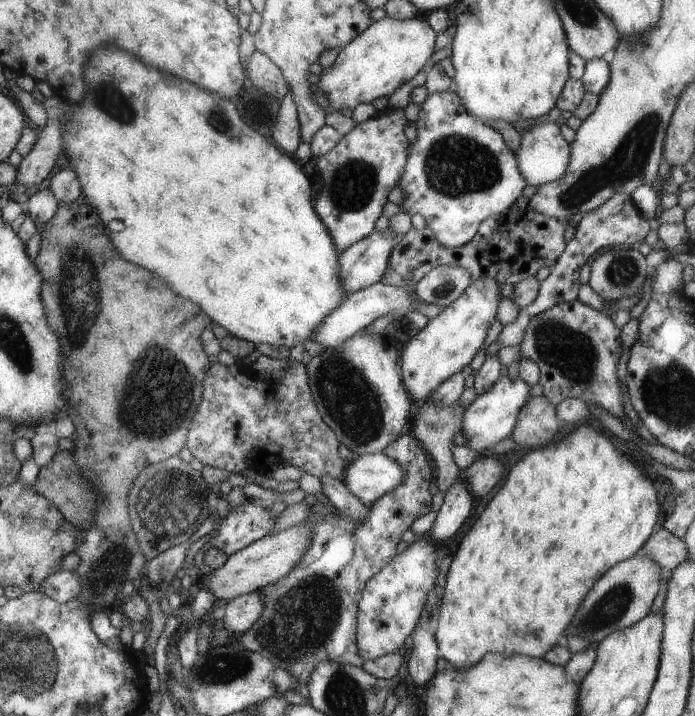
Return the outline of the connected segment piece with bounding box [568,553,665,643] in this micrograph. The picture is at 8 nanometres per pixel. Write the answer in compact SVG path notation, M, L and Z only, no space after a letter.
M636 553L632 558L615 564L610 571L596 580L596 588L592 588L590 596L580 606L576 624L572 624L568 628L568 637L575 636L584 638L590 643L599 643L608 634L612 634L616 630L624 630L624 628L640 622L650 614L664 573L665 570L660 568L660 564L654 562L652 556L648 556L648 554Z

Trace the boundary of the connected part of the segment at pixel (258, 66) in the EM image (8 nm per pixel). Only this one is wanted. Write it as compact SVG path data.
M256 50L246 61L249 82L272 98L283 99L288 92L284 74L267 54Z

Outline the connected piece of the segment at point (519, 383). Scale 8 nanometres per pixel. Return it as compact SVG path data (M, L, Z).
M506 371L498 377L498 382L488 392L476 396L465 408L462 424L462 433L465 438L465 446L483 454L486 450L494 448L504 438L509 438L515 430L516 418L520 414L520 408L530 396L530 386L519 376L510 378Z

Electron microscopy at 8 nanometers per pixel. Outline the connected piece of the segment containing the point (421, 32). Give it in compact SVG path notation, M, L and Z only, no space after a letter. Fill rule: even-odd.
M385 16L374 22L371 27L361 32L347 46L342 48L334 60L334 64L328 68L323 68L315 89L322 90L329 105L336 111L341 111L344 108L354 110L358 104L368 104L376 98L391 95L398 86L412 80L424 68L424 64L429 62L428 58L434 54L434 44L436 44L436 31L431 24L428 24L428 20L415 17L396 20L396 18Z

